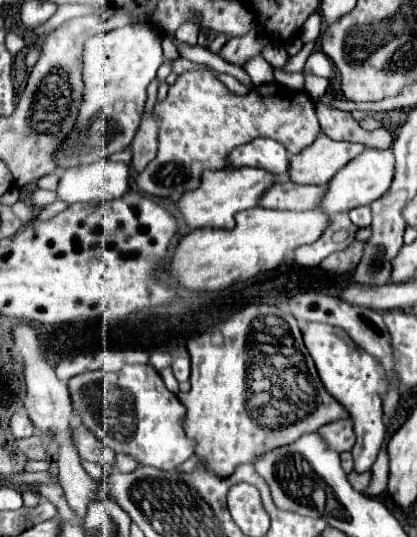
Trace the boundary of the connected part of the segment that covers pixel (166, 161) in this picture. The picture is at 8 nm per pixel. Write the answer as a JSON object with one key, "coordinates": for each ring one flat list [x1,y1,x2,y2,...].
{"coordinates":[[211,69,205,71,191,71,179,75,179,79,169,87,169,93,163,101,155,103,153,109,157,115,163,117,161,131,159,131,159,151,157,157,135,175,135,183,141,191,155,195,155,197,169,197,171,201,177,201,183,193,197,189,201,183,201,175,205,169,217,171,227,163,227,155,257,137,271,137,285,145,289,155,299,153,303,147,309,145,309,141,315,141,319,133,319,121,315,115,315,107,311,99,301,91,291,91,279,83,267,83,253,87,247,95,239,97,225,89,221,81,215,79]]}

